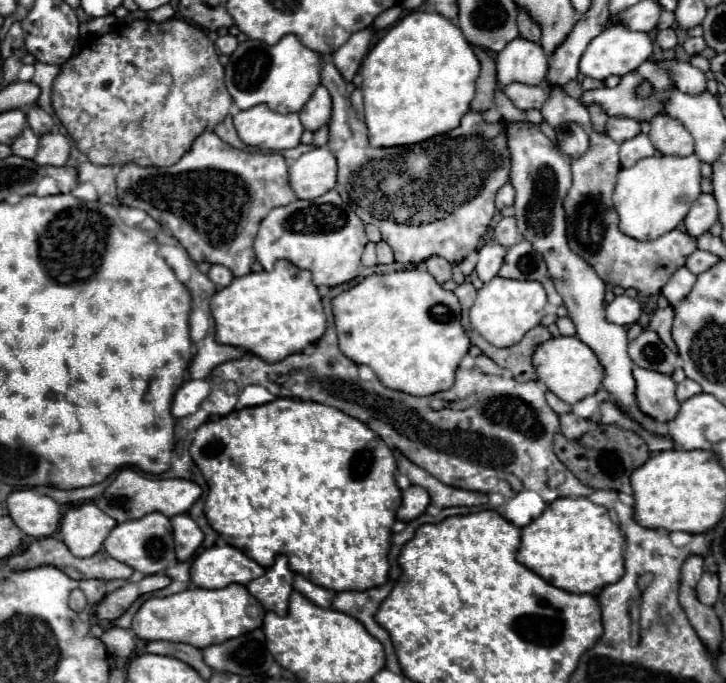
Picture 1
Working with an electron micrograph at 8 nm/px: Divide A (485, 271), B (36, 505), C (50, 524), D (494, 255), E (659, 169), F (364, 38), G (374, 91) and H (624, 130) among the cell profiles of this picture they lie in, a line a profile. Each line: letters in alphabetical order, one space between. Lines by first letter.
A D
B C
E
F
G
H

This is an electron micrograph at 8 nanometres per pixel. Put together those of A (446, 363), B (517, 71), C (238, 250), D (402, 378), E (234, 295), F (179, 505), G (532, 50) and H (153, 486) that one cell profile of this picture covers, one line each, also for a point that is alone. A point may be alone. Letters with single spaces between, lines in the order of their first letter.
A D
B G
C
E
F H

